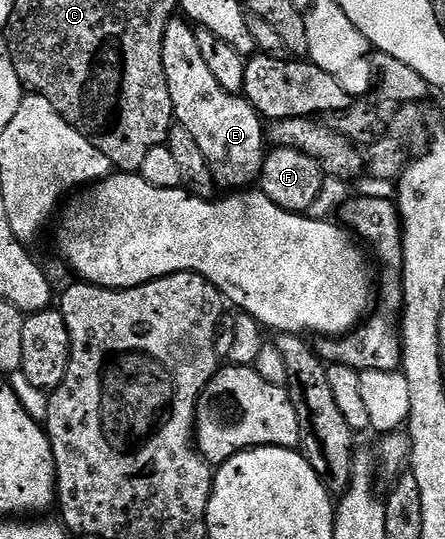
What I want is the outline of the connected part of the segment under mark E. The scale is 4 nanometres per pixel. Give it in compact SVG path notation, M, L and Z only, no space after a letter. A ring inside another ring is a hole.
M175 17L167 25L167 33L163 33L163 69L173 102L173 118L195 137L218 188L252 188L261 178L267 154L266 124L244 97L227 93L227 89L215 81L199 54L196 30L184 18Z

